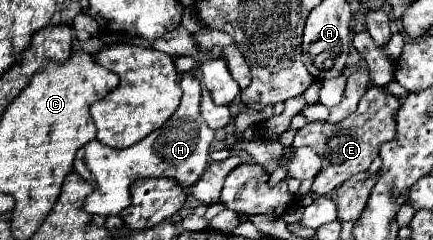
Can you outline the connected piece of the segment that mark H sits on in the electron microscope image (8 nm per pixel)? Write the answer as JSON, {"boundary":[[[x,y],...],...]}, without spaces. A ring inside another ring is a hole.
{"boundary":[[[184,73],[180,79],[180,87],[184,95],[176,113],[160,129],[150,133],[140,143],[132,145],[130,149],[114,149],[102,145],[100,141],[90,141],[82,149],[78,149],[74,159],[74,171],[94,187],[94,193],[84,203],[86,213],[102,217],[120,215],[120,211],[130,205],[130,185],[136,179],[170,177],[176,179],[176,183],[186,189],[194,185],[198,177],[202,177],[208,165],[210,145],[214,141],[214,129],[210,129],[200,115],[200,99],[202,99],[200,81],[194,75]]]}

